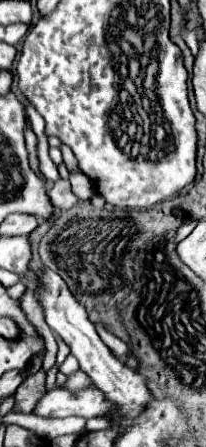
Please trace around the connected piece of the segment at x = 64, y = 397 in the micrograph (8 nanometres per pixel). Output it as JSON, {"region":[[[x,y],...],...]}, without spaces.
{"region":[[[97,387],[85,389],[81,393],[69,393],[65,389],[45,393],[35,405],[33,413],[39,417],[71,417],[79,415],[91,419],[95,415],[107,415],[111,405],[103,399],[103,393]]]}

